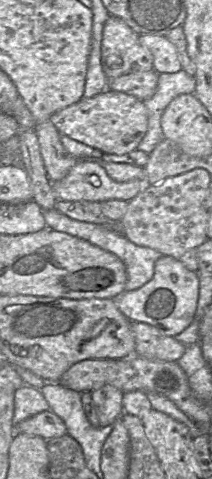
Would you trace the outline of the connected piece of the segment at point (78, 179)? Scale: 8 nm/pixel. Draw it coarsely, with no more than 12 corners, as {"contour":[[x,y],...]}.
{"contour":[[78,160],[51,183],[58,200],[129,202],[149,185]]}

